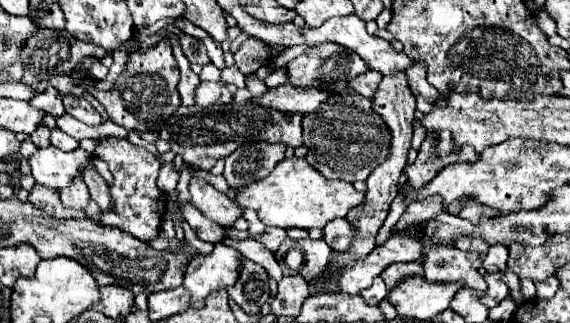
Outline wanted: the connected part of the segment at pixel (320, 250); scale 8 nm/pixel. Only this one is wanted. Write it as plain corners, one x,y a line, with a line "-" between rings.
287,237
283,243
281,243
281,247
279,247
279,251
275,253
275,259
279,261
279,265
281,267
287,267
285,265
285,253
289,251
289,249
293,249
293,247
297,247
297,249
301,249
303,251
303,255
305,255
305,263
303,263
303,267
301,267
301,275
303,275
303,279
305,281
313,281
313,279
317,279
317,277
321,277
321,273
327,269
327,265
329,265
329,259
331,259
331,247
323,241
323,239
291,239
291,237

